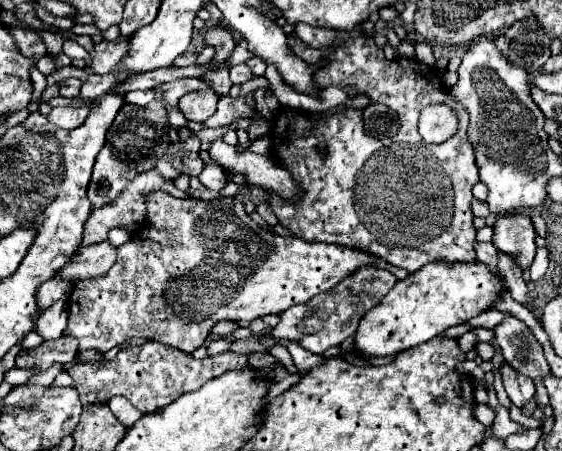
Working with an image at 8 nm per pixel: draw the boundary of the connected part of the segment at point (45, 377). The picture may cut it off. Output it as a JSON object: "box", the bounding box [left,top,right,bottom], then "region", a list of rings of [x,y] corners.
{"box":[29,364,65,386],"region":[[[55,364],[55,366],[51,366],[49,370],[35,374],[35,376],[29,380],[29,384],[41,384],[41,386],[49,386],[49,384],[55,380],[55,376],[57,376],[59,372],[65,372],[65,368],[63,368],[61,364]]]}

